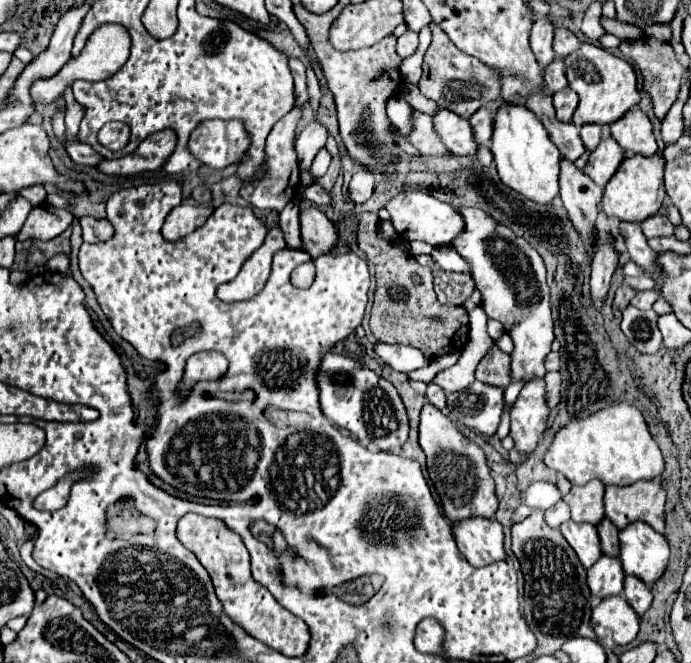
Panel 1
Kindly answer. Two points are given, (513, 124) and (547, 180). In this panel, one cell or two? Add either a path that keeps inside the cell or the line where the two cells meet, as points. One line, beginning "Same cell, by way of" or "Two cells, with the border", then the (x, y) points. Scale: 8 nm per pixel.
Same cell, by way of (525, 158)

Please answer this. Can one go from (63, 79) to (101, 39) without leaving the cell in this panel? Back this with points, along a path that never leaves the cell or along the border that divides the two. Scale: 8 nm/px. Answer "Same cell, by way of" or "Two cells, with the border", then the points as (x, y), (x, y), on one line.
Same cell, by way of (85, 63)

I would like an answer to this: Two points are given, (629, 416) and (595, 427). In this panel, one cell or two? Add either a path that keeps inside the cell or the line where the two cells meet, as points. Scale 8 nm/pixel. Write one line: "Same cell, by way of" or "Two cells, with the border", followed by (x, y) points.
Same cell, by way of (612, 421)

